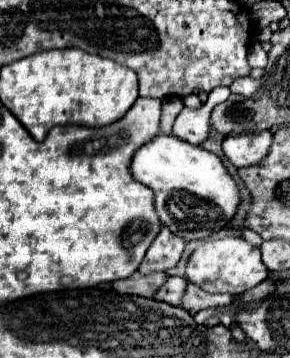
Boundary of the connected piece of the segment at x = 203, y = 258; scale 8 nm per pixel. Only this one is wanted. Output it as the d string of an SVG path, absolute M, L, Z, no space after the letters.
M220 238L220 240L206 240L188 260L186 276L190 282L198 284L206 292L220 292L238 296L262 280L268 278L268 268L264 268L264 262L260 260L260 248L252 246L250 242L242 238Z

